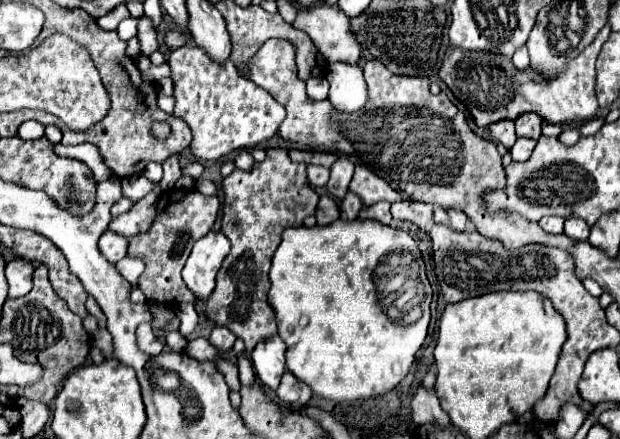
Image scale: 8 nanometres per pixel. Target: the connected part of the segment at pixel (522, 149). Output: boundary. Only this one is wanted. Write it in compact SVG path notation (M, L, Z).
M525 137L517 139L517 143L515 143L513 149L509 151L511 157L513 157L513 161L525 161L525 159L529 159L531 153L533 153L535 143L537 143L535 139L525 139Z

